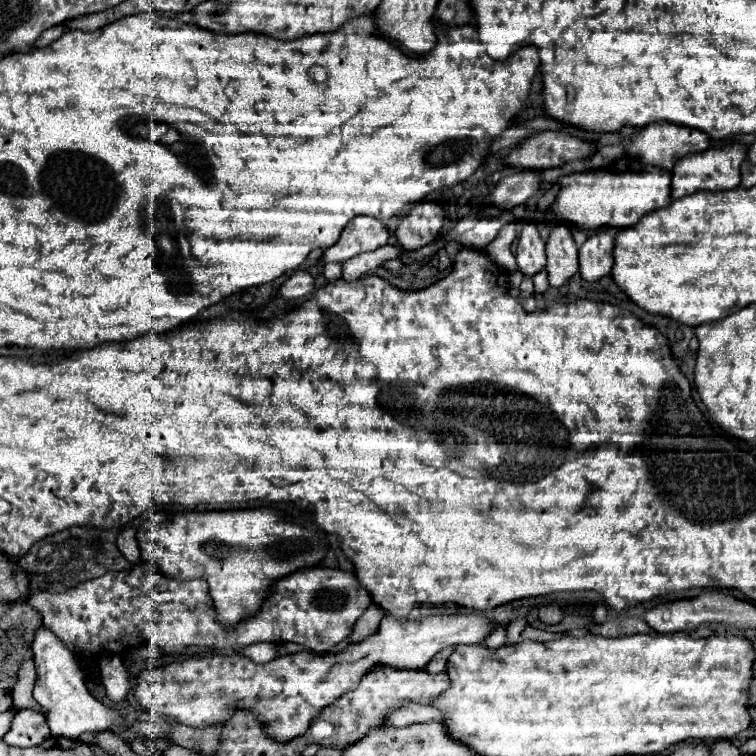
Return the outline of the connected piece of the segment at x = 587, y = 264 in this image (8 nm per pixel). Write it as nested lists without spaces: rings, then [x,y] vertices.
[[[600,228],[580,248],[580,274],[584,280],[594,282],[612,272],[614,266],[614,240],[620,228]]]

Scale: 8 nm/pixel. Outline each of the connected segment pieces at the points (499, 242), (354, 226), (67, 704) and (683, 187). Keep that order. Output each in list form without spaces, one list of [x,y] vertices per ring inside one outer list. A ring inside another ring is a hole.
[[[511,223],[507,224],[500,230],[498,238],[490,244],[490,248],[484,248],[484,252],[509,273],[517,270],[515,255],[511,251],[511,245],[517,236],[518,232],[511,228]]]
[[[364,214],[356,216],[346,224],[344,232],[340,234],[340,240],[332,248],[326,248],[324,260],[344,262],[352,256],[378,250],[380,246],[388,244],[388,238],[390,238],[390,232],[380,220]]]
[[[38,628],[34,634],[32,642],[32,652],[34,652],[34,662],[36,662],[36,674],[38,680],[34,684],[34,700],[44,708],[48,728],[52,736],[64,736],[70,740],[78,740],[80,734],[86,732],[112,732],[114,728],[124,728],[126,718],[114,708],[104,706],[100,700],[96,700],[88,688],[84,686],[82,672],[78,670],[76,658],[64,650],[64,644],[48,628]]]
[[[708,148],[708,152],[700,152],[696,156],[686,156],[684,160],[678,160],[672,170],[672,200],[678,200],[680,196],[688,196],[698,190],[732,190],[740,186],[740,164],[744,162],[742,152],[732,152],[730,148]]]

